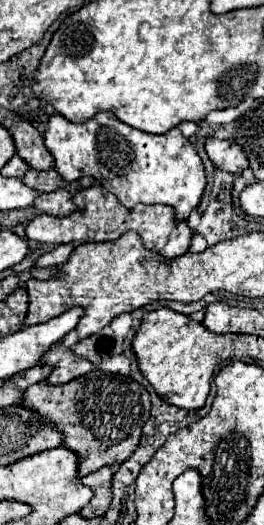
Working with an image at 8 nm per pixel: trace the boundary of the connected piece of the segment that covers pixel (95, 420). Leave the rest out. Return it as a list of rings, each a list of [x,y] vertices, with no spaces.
[[[92,370],[60,386],[50,386],[46,382],[30,386],[24,390],[22,406],[42,416],[62,434],[62,446],[78,456],[80,478],[102,466],[126,462],[136,450],[142,426],[150,416],[150,396],[138,382],[130,376],[108,374],[102,370]]]

